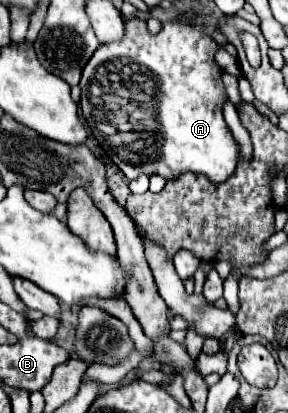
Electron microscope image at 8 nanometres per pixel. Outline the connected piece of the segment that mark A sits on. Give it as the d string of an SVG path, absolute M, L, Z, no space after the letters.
M132 18L126 20L124 28L126 32L122 40L100 44L82 72L80 108L94 138L126 178L160 174L170 180L182 172L194 172L208 176L216 184L224 182L236 168L238 144L222 116L226 92L220 78L222 70L216 68L214 62L218 44L208 36L206 24L182 18L166 22L158 34L150 34L144 20Z

